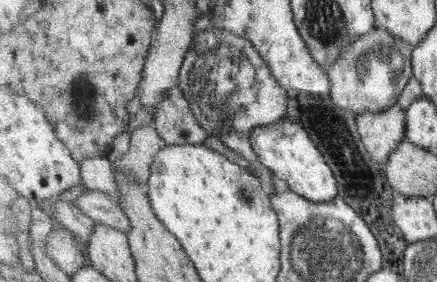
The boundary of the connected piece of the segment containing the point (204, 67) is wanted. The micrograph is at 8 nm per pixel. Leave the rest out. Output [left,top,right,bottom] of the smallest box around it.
[179,26,288,136]

